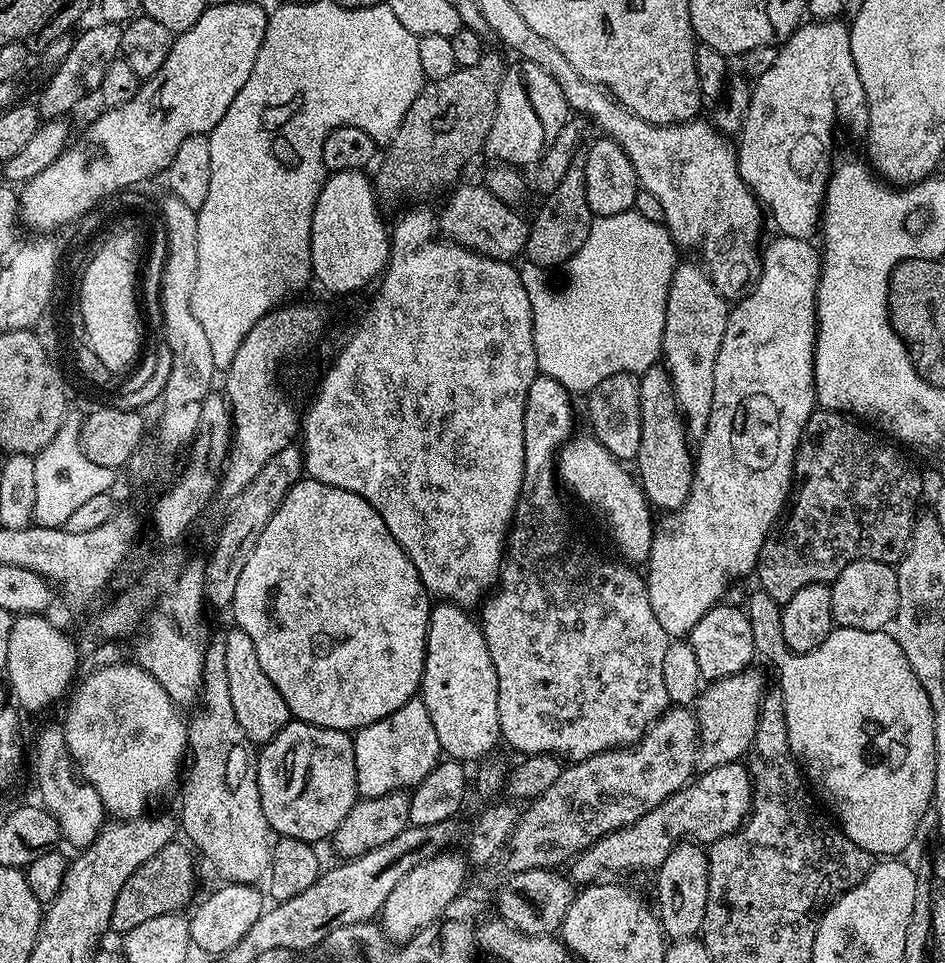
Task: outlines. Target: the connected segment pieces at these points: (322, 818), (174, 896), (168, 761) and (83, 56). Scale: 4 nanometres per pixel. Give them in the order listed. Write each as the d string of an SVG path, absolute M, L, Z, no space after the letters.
M289 719L288 725L259 749L256 769L262 814L277 837L327 841L358 799L354 739L346 732Z
M180 842L167 844L154 858L147 860L130 878L126 878L126 886L118 890L118 898L112 911L111 931L123 934L134 930L134 926L142 926L142 922L150 922L150 918L165 916L171 912L179 913L180 908L192 896L196 888L196 868L192 865L193 853L180 845Z
M121 662L118 664L108 664L104 668L93 667L91 671L92 673L84 681L81 679L75 685L74 691L67 701L67 704L69 703L68 713L65 714L64 720L62 719L66 746L70 746L70 754L72 755L74 763L76 763L76 771L80 779L87 782L90 786L94 786L94 790L98 790L98 798L102 798L102 806L104 807L105 813L112 818L133 820L135 816L145 815L151 809L148 807L159 796L164 796L172 787L174 787L173 789L177 787L178 781L182 776L182 769L186 764L186 757L188 756L188 725L185 717L182 718L176 713L179 712L178 705L172 701L170 694L166 694L166 690L162 690L160 683L145 668L141 668L139 664L135 662L129 662L129 664L127 662Z
M95 23L90 25L80 37L77 35L73 39L66 58L62 58L62 62L55 65L53 72L56 73L45 82L44 89L40 92L40 100L38 99L40 115L44 120L67 117L69 115L67 112L74 111L84 96L84 76L92 76L92 84L98 86L110 62L114 62L120 56L123 27L119 24Z

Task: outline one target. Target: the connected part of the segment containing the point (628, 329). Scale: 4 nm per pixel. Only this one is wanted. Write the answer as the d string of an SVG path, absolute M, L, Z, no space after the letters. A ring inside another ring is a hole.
M635 210L623 212L622 214L610 214L609 216L597 216L590 226L590 234L586 234L586 242L582 242L582 250L574 254L566 263L561 264L555 270L540 268L537 264L525 263L520 268L522 286L526 286L526 298L530 298L530 314L532 315L532 329L534 330L534 354L536 355L536 367L543 375L554 378L573 394L589 394L600 382L605 381L614 374L629 372L639 374L647 368L657 367L662 356L664 346L664 327L666 326L666 298L670 290L672 275L678 263L678 249L672 240L671 234L663 223L650 222L647 218L642 218L642 214Z

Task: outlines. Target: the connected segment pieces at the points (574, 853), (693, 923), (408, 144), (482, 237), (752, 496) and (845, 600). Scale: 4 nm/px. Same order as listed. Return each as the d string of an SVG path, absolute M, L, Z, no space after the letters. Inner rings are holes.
M669 707L660 719L655 720L640 741L630 748L611 748L585 760L577 760L565 767L563 774L542 795L537 796L523 809L520 821L506 845L509 873L525 872L535 868L555 869L556 864L571 861L585 852L606 834L638 822L650 810L657 808L666 798L679 792L693 779L698 768L700 730L696 727L696 714L691 707Z
M681 842L672 848L662 862L660 868L655 869L656 876L656 904L660 926L669 941L693 939L703 929L706 914L706 898L708 897L708 853L695 842Z
M488 50L478 66L457 68L446 74L446 78L425 83L418 98L410 102L402 126L398 126L394 138L388 141L384 161L383 156L379 161L374 187L383 199L384 196L388 200L396 200L400 195L428 196L435 188L451 189L461 179L460 171L479 152L485 151L505 67L506 60Z
M479 183L463 184L451 193L453 196L445 202L444 209L439 209L439 231L451 243L461 244L480 256L489 256L491 260L515 261L515 256L519 257L523 253L524 244L528 240L529 221L523 220L513 205L494 198L488 188Z
M781 234L774 235L772 241L765 243L762 248L762 263L760 266L760 277L755 284L748 289L746 295L729 311L726 322L726 334L722 334L722 350L718 350L718 362L714 362L714 406L710 410L710 422L706 426L704 435L701 437L701 446L694 456L694 471L692 473L692 489L686 498L686 502L675 512L661 515L655 521L652 533L652 545L650 554L646 561L646 583L648 586L648 597L650 606L654 606L654 618L662 625L662 630L670 638L676 636L687 637L698 626L702 614L725 599L724 591L731 586L735 580L743 576L751 577L756 570L756 563L760 557L762 546L766 538L776 527L777 520L788 503L788 493L792 491L792 464L796 461L796 451L800 445L800 439L804 433L806 422L810 422L812 413L817 411L816 383L814 382L814 364L816 358L816 291L820 281L820 257L817 245L811 239L799 240L798 238L786 237Z
M855 560L830 585L832 619L841 628L878 632L895 621L898 610L898 578L895 567L877 560Z

